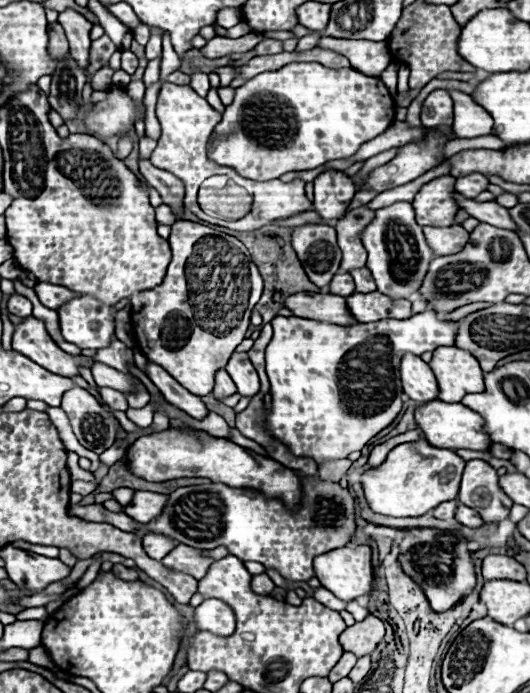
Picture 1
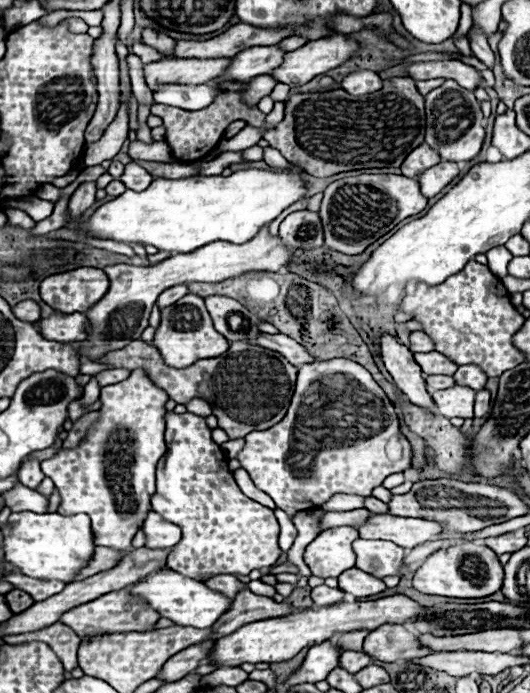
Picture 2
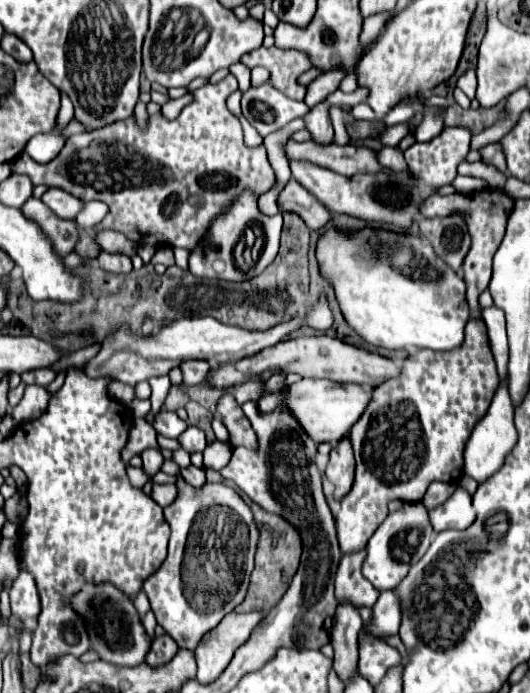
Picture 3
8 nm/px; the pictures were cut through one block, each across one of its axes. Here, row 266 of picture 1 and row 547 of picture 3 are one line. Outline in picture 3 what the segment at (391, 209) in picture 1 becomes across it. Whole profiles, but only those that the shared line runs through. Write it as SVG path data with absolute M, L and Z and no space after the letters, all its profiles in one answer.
M404 502L396 512L390 512L388 518L380 524L374 536L368 540L368 556L362 566L362 574L378 590L392 590L408 574L408 568L424 556L432 542L432 526L428 520L428 510L422 502Z

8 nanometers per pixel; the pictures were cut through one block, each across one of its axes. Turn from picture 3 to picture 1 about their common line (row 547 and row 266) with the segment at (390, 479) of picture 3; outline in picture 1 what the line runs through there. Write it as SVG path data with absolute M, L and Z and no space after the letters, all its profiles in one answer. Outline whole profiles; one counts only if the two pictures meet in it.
M358 206L346 212L344 218L334 226L338 232L338 246L342 250L342 264L338 272L358 270L366 266L366 250L360 240L360 232L374 220L374 210L368 206Z

